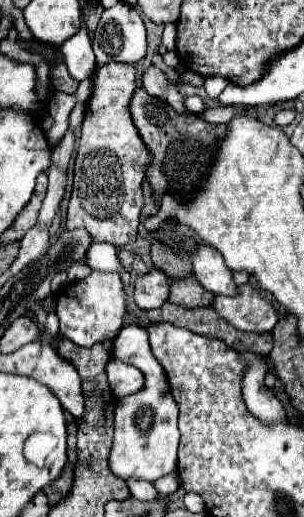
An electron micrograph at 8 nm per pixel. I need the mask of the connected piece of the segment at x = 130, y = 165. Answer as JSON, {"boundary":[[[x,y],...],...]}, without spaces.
{"boundary":[[[109,63],[93,71],[93,87],[87,101],[89,111],[85,111],[85,119],[81,123],[75,183],[65,221],[67,229],[85,227],[95,243],[111,243],[115,247],[123,247],[137,239],[143,209],[141,183],[151,163],[151,153],[143,145],[129,113],[129,101],[135,87],[133,65]]]}

